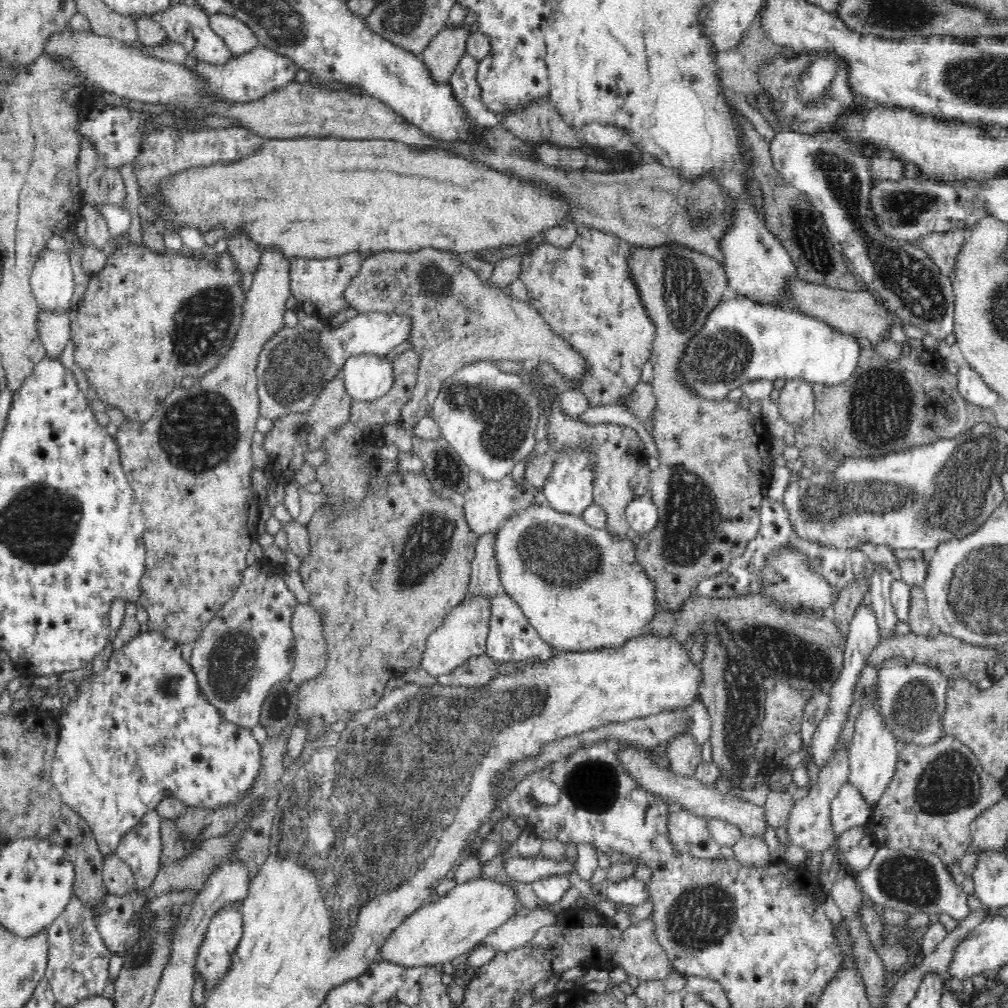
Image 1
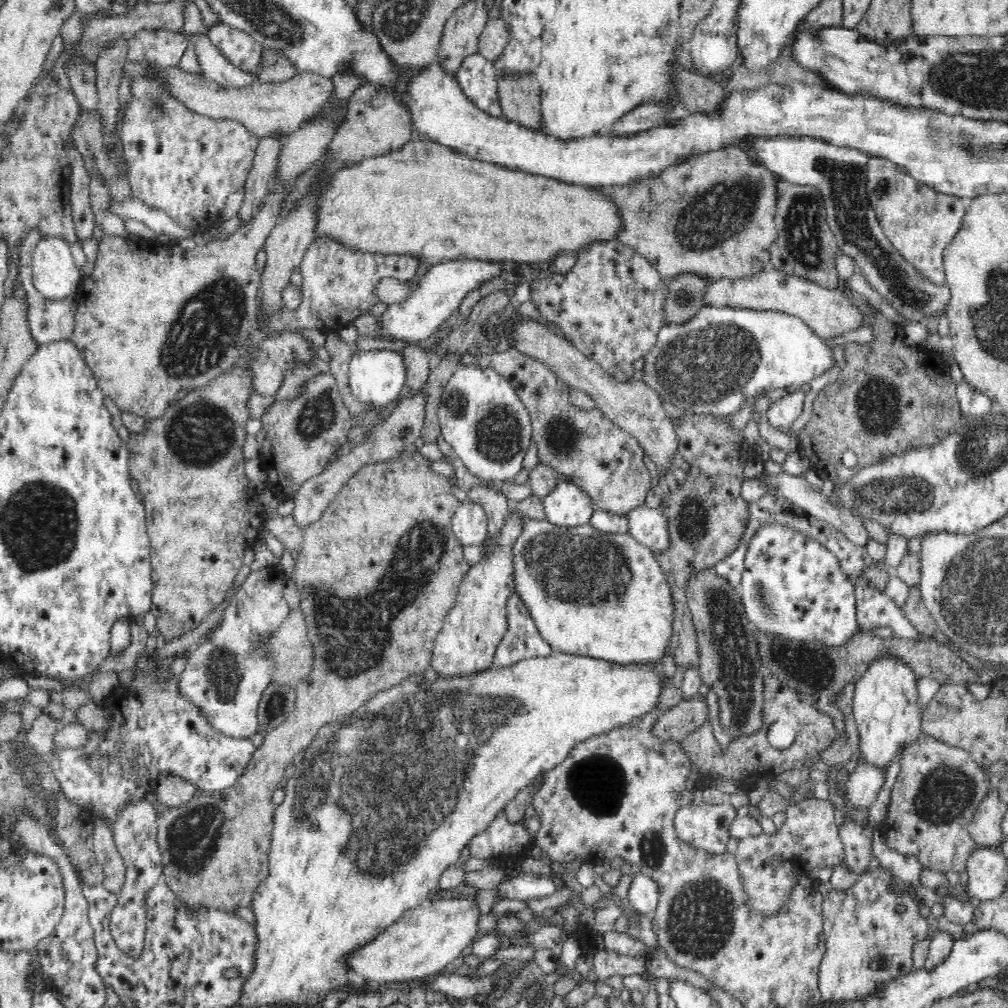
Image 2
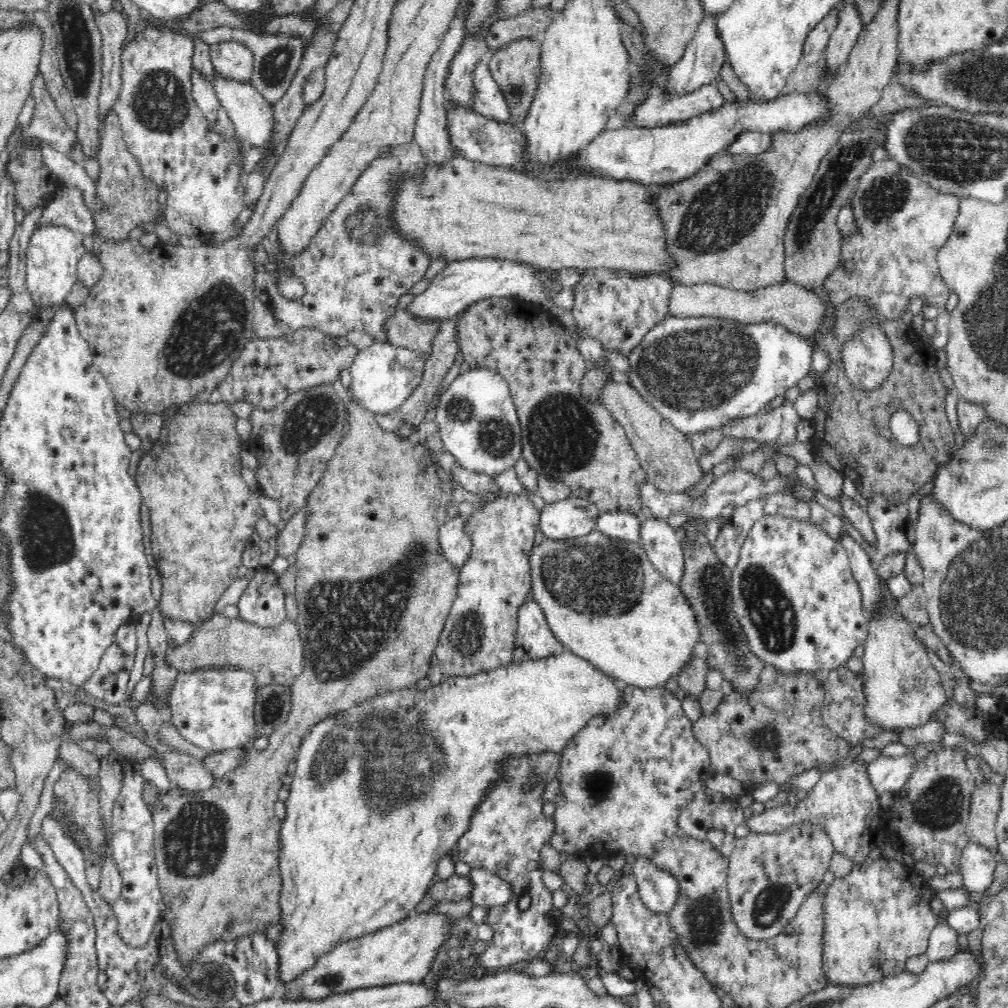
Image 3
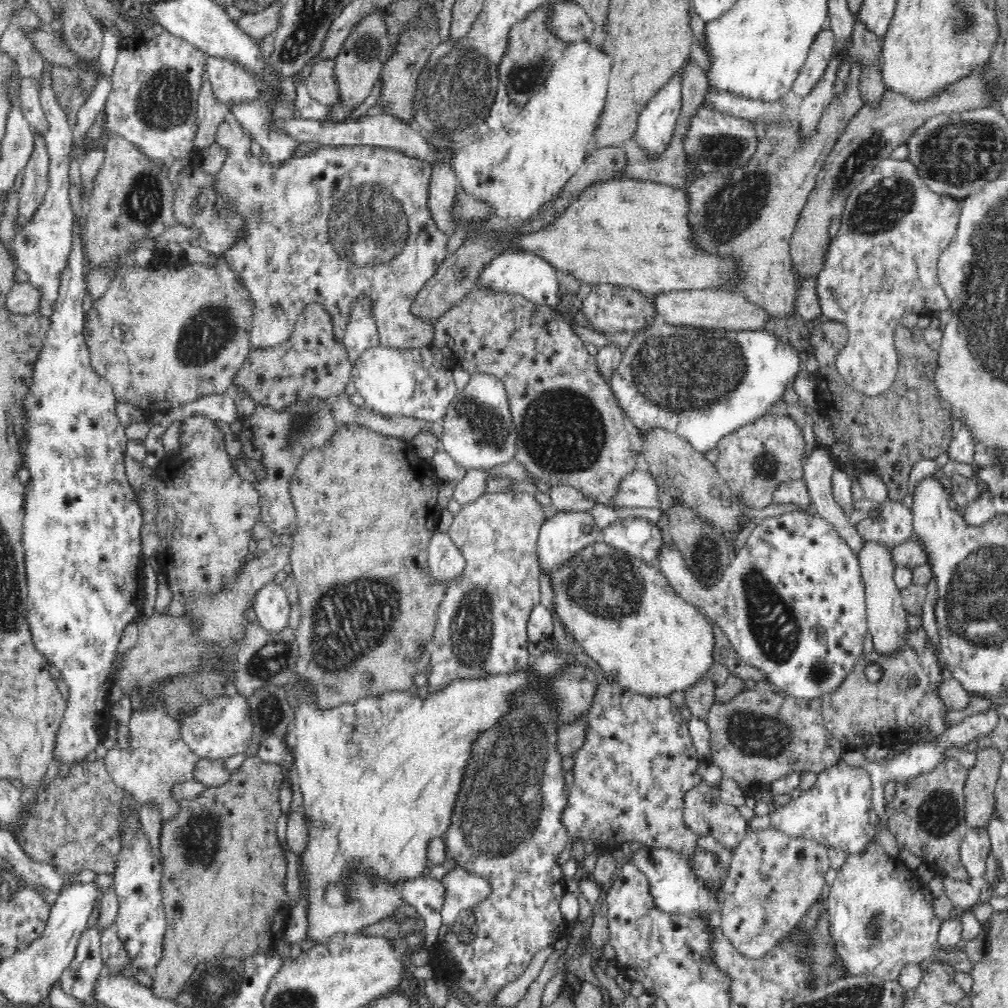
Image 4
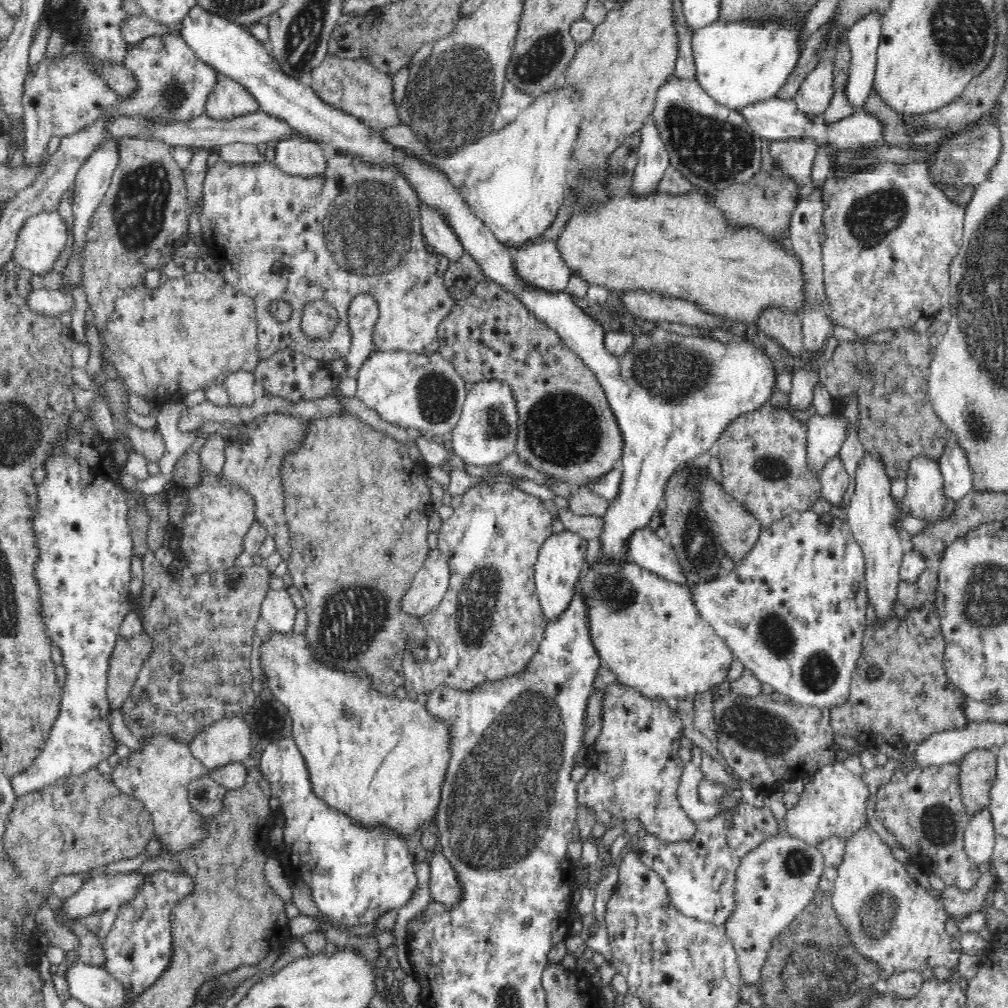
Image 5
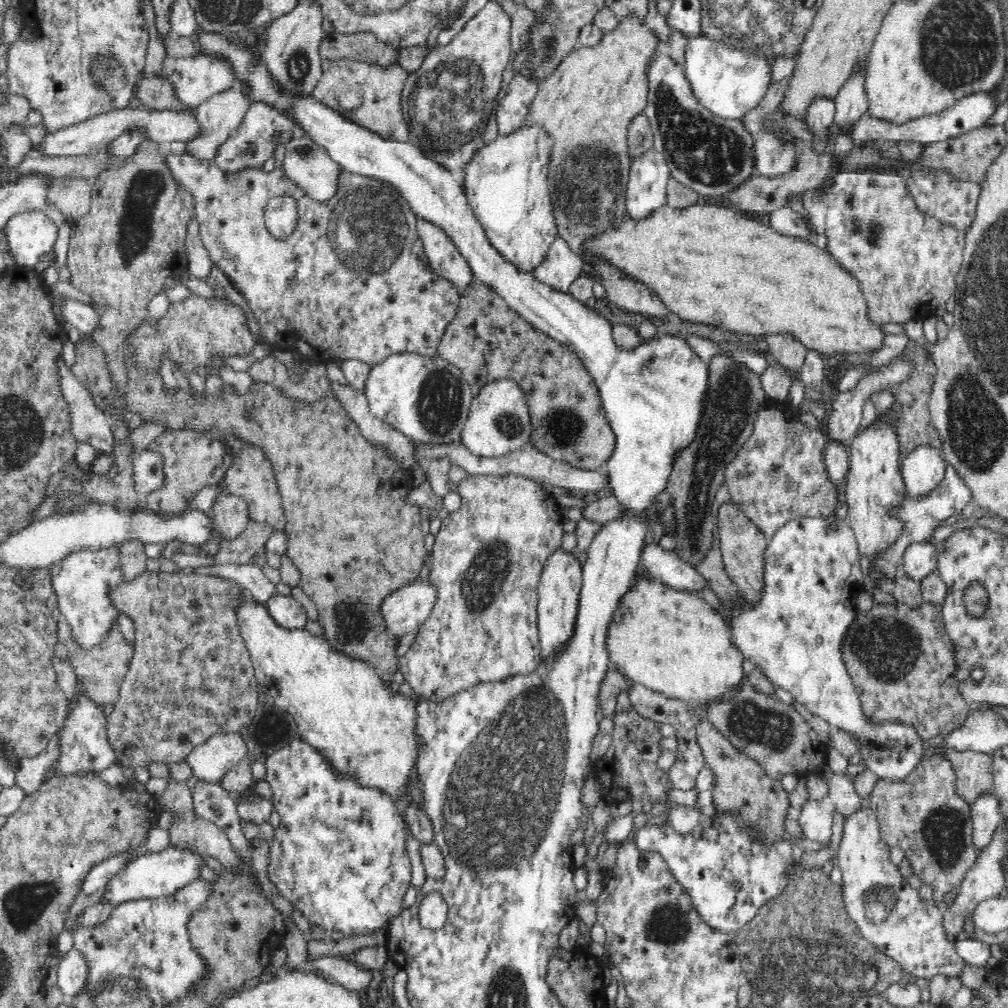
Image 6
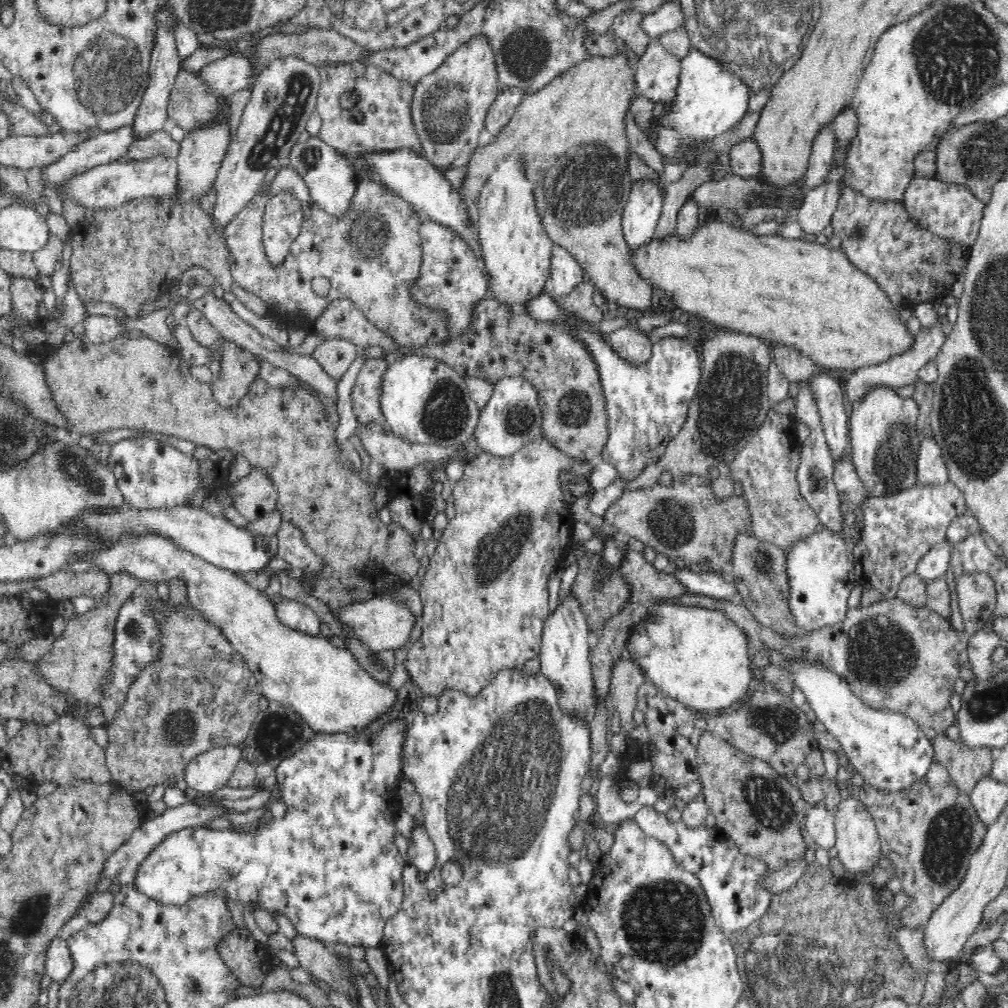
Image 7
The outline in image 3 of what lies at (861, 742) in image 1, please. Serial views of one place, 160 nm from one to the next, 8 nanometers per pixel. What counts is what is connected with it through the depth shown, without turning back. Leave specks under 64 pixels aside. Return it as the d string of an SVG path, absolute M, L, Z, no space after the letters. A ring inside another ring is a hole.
M886 595L884 610L876 618L868 618L868 638L860 655L863 664L861 712L868 724L899 734L904 728L924 726L931 718L931 712L945 703L948 690L941 687L945 676L933 669L924 644L912 631L912 624L901 616L896 600Z

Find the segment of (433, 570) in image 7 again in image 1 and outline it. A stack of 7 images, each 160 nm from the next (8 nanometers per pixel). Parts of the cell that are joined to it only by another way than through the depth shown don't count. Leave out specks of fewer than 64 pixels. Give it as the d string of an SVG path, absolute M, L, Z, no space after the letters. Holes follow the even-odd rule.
M468 598L460 606L448 613L444 624L435 628L427 636L421 666L433 677L449 675L469 656L486 651L485 640L488 634L490 600L487 598Z

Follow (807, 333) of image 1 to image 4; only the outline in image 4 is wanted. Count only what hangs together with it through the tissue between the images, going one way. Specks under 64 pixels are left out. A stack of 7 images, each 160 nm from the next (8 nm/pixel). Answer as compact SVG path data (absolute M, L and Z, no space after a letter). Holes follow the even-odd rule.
M659 321L648 332L637 334L610 382L620 408L637 432L645 433L646 429L658 425L684 437L704 454L716 448L720 437L771 412L772 405L782 404L784 390L798 378L804 360L792 344L768 330L709 329Z

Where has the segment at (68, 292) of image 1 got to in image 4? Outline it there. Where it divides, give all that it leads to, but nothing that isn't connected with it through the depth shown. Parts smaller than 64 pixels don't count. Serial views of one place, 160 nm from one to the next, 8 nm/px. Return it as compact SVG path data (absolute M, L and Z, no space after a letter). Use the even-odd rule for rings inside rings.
M44 59L44 80L39 84L41 107L49 126L44 134L37 132L44 137L49 152L49 187L40 208L36 210L36 214L32 216L32 220L28 224L24 224L20 230L16 231L12 244L17 267L26 272L28 284L34 287L40 295L36 312L39 315L47 316L50 316L54 311L59 289L63 282L63 275L68 269L72 257L75 224L75 215L72 213L70 199L68 199L68 194L70 194L68 191L70 190L68 170L70 170L71 162L72 128L54 93L52 65Z

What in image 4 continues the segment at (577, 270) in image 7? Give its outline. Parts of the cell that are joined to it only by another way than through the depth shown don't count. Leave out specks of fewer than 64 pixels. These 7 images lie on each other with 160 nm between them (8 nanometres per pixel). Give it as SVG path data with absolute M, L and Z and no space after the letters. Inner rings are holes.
M518 250L518 252L502 252L496 255L490 262L484 263L482 266L476 285L478 286L475 290L519 295L529 302L562 312L563 301L558 298L559 282L556 269L530 252Z

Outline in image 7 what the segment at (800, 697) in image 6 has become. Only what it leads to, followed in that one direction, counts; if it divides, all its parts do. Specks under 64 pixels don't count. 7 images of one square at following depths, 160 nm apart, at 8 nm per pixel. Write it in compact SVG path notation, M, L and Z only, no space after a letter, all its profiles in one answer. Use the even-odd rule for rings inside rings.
M828 529L800 539L788 550L785 564L789 581L788 608L799 628L816 630L844 620L848 594L856 585L856 567L850 552L846 552L846 544L840 534ZM790 660L788 677L793 684L808 698L808 702L816 712L817 720L826 727L831 737L837 739L841 744L841 751L844 753L849 769L864 779L864 783L879 791L886 791L889 794L907 789L916 784L930 770L935 760L934 741L920 728L920 725L913 718L905 714L888 710L874 710L866 706L853 692L844 678L840 677L830 669L824 668L818 662L807 664Z

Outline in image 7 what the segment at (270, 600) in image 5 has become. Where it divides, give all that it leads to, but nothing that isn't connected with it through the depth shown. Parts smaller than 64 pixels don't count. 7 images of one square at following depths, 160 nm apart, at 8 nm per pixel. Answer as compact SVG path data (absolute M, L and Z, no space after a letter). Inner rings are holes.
M292 599L280 600L275 607L277 617L284 626L307 635L320 636L321 621L310 607Z

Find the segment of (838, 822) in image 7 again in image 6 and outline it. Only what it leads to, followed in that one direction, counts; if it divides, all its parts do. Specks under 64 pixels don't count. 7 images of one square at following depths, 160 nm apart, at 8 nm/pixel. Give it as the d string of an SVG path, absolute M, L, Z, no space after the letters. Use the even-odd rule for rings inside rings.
M861 807L856 813L845 818L842 828L842 840L836 850L836 862L842 873L844 886L843 901L845 912L857 924L861 936L871 944L876 944L880 953L895 961L904 973L908 973L915 981L929 980L933 976L956 977L963 970L965 962L956 952L954 941L946 938L943 925L943 910L934 901L918 900L918 892L906 884L900 876L899 867L890 868L890 847L883 841L876 814L871 808Z

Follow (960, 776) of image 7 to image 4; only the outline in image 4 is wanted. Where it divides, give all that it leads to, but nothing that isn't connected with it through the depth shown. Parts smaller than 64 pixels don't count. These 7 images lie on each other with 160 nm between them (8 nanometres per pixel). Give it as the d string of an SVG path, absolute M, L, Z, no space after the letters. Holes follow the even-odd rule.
M984 748L978 752L976 764L970 768L965 785L965 824L970 831L987 831L995 812L995 788L1003 764L1003 752Z

